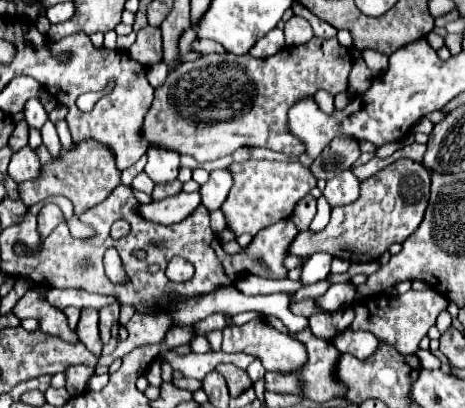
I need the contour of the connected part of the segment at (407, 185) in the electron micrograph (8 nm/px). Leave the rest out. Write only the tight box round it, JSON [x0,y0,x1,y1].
[287,159,429,263]

